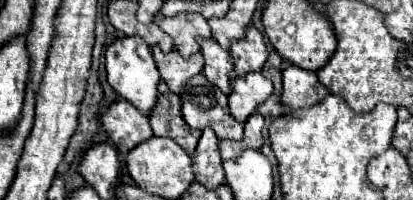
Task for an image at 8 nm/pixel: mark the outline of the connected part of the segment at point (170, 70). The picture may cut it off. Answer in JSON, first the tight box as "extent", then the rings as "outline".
{"extent":[152,48,204,94],"outline":[[[152,48],[152,54],[154,54],[154,60],[156,60],[156,66],[160,70],[162,80],[168,84],[168,88],[174,94],[180,94],[184,84],[192,76],[196,76],[204,70],[204,58],[200,52],[192,54],[190,58],[182,58],[176,50],[164,54],[160,48]]]}

